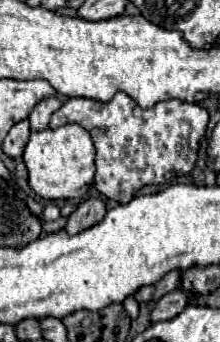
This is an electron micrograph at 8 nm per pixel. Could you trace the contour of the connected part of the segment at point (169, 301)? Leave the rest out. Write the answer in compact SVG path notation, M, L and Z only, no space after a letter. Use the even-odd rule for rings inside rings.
M175 289L175 291L163 295L163 297L155 303L155 307L151 309L149 321L151 321L151 323L157 323L157 321L173 319L177 313L183 311L183 307L187 305L187 299L189 299L189 297L191 297L191 295L187 295L187 293L181 291L181 289Z

